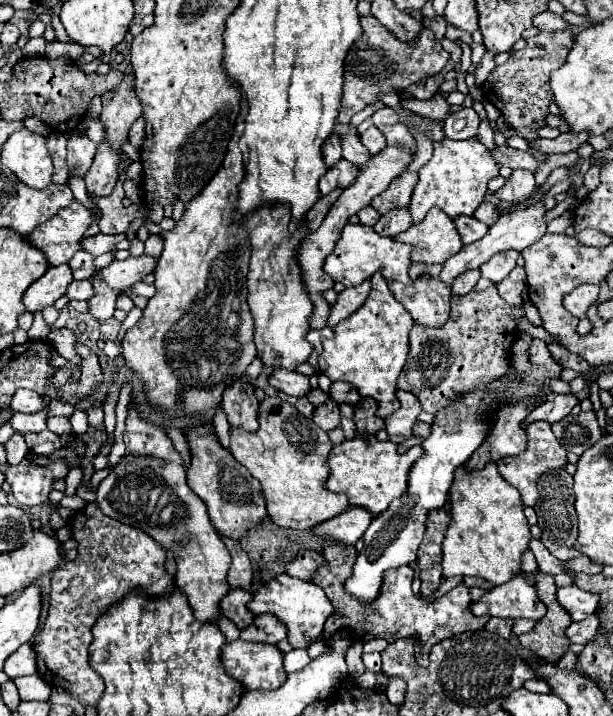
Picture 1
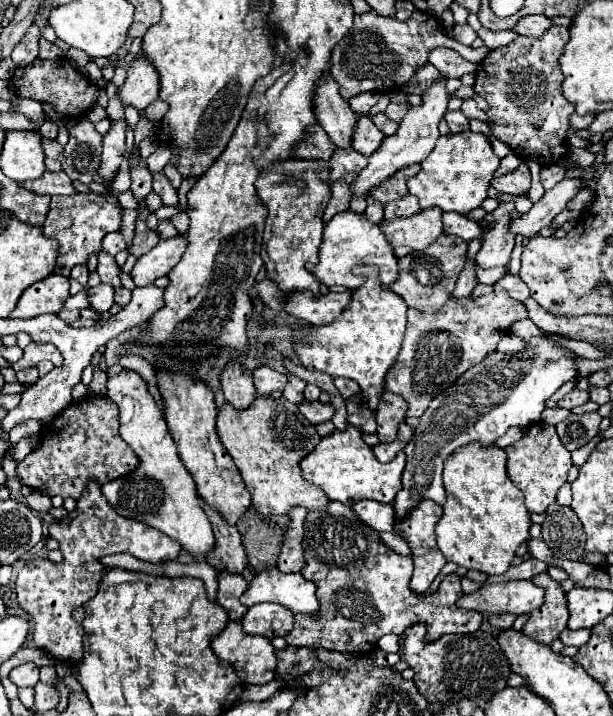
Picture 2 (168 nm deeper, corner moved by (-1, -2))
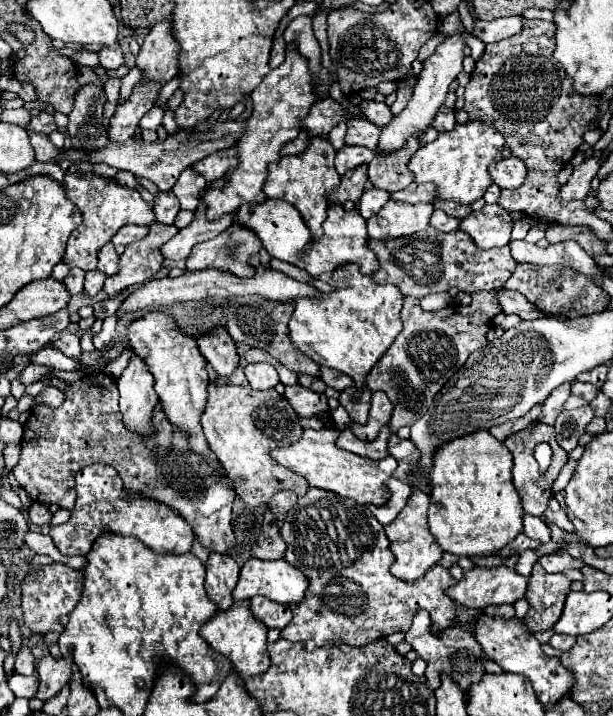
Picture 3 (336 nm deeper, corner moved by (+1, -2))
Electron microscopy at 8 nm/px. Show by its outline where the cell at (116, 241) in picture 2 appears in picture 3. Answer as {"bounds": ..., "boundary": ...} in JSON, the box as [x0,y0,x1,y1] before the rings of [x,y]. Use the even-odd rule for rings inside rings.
{"bounds":[113,226,149,246],"boundary":[[[123,226],[115,236],[113,236],[113,244],[117,246],[117,244],[131,244],[131,242],[135,242],[135,240],[141,240],[141,238],[145,238],[149,234],[149,226]]]}

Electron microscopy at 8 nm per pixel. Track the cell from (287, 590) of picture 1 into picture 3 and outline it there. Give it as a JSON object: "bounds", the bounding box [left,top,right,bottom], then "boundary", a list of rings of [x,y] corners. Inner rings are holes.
{"bounds":[233,558,307,604],"boundary":[[[249,558],[239,574],[239,582],[233,590],[235,600],[253,598],[257,594],[275,600],[279,604],[301,602],[307,590],[307,582],[301,570],[287,560],[259,560]]]}

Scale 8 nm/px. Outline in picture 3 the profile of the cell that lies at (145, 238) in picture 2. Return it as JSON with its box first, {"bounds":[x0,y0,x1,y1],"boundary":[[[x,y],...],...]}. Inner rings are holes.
{"bounds":[103,224,179,294],"boundary":[[[153,224],[149,230],[147,238],[125,246],[125,252],[119,256],[119,272],[105,280],[103,290],[107,294],[115,294],[133,284],[143,284],[163,268],[165,258],[161,254],[161,246],[179,230],[167,224]]]}

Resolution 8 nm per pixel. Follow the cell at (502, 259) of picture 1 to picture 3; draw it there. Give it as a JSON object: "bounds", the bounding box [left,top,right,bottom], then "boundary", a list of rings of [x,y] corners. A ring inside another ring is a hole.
{"bounds":[459,204,511,248],"boundary":[[[487,204],[459,222],[459,230],[471,234],[477,246],[497,248],[511,240],[511,216],[499,204]]]}

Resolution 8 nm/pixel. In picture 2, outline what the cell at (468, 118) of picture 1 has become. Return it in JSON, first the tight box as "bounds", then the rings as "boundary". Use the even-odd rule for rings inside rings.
{"bounds":[445,112,469,132],"boundary":[[[447,112],[447,114],[445,114],[445,120],[447,120],[451,132],[463,132],[463,130],[469,130],[469,120],[465,118],[463,112]]]}

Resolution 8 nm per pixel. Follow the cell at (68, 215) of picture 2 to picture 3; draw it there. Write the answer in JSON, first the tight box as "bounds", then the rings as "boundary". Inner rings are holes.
{"bounds":[63,174,157,270],"boundary":[[[65,174],[65,186],[69,200],[77,204],[77,208],[83,214],[83,224],[67,240],[67,250],[63,254],[63,262],[67,266],[77,266],[81,270],[95,270],[99,246],[105,246],[121,226],[157,222],[153,206],[147,204],[137,190],[121,186],[113,178],[103,178],[99,174],[87,174],[85,178],[77,178],[73,174]]]}

